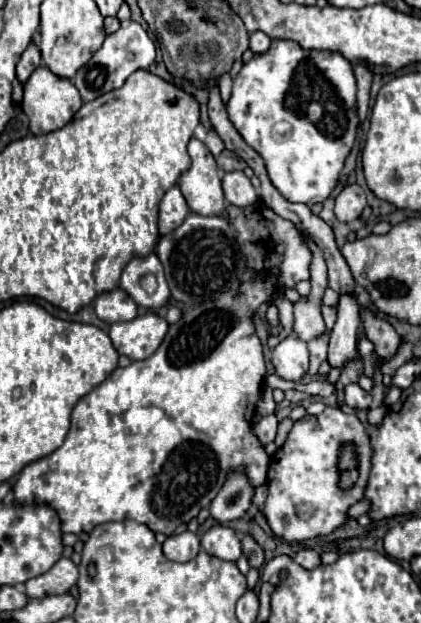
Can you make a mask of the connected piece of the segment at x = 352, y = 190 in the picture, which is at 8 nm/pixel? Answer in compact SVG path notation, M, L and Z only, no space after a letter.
M347 185L335 199L335 215L343 223L351 223L359 219L365 207L367 207L365 191L359 185Z

